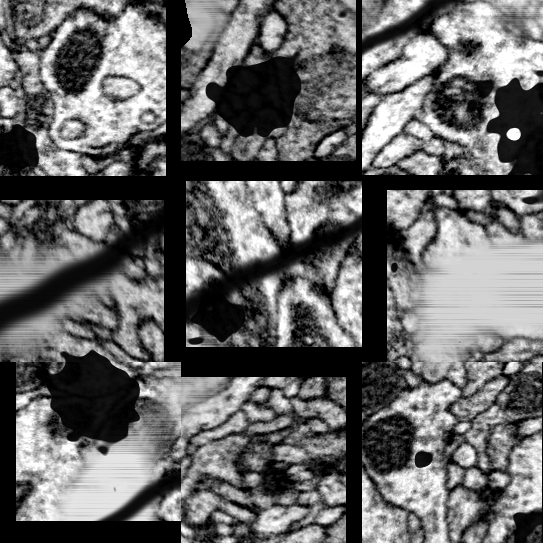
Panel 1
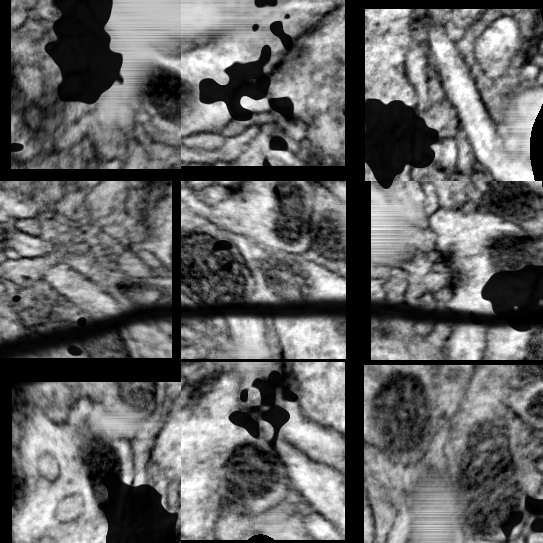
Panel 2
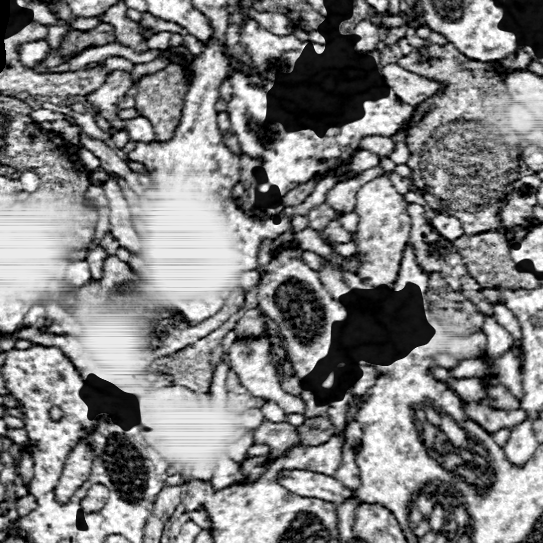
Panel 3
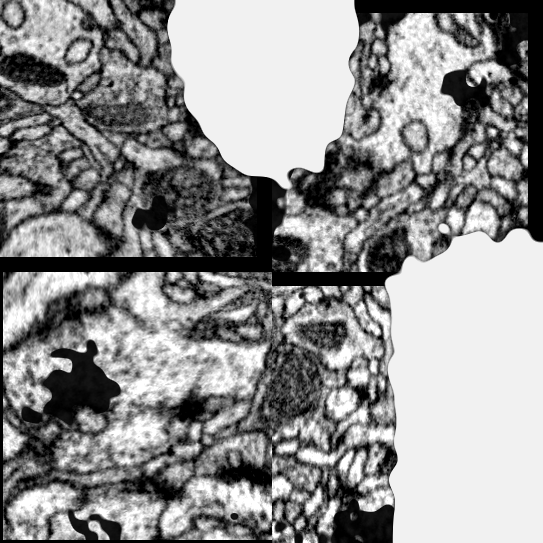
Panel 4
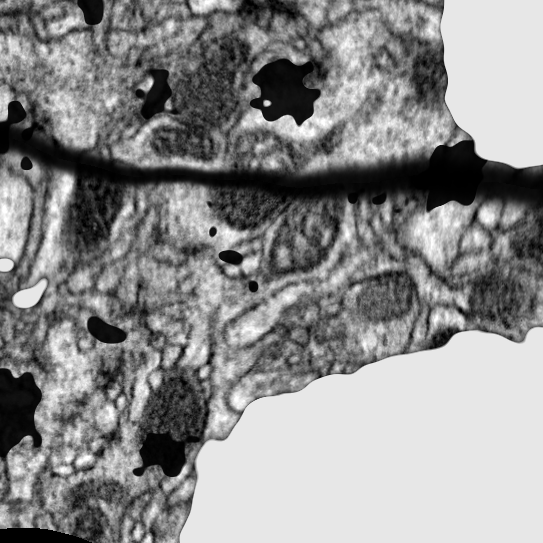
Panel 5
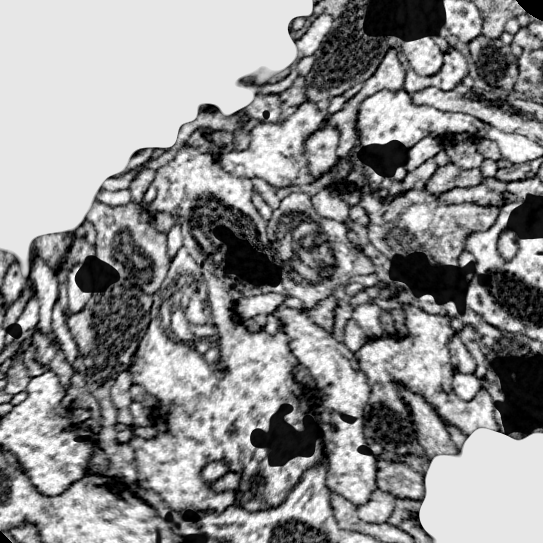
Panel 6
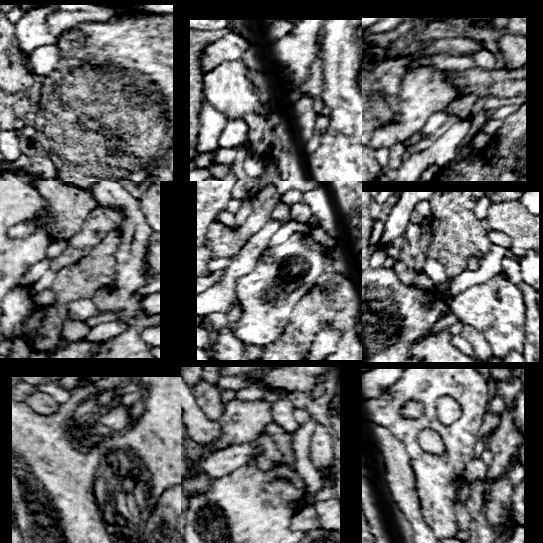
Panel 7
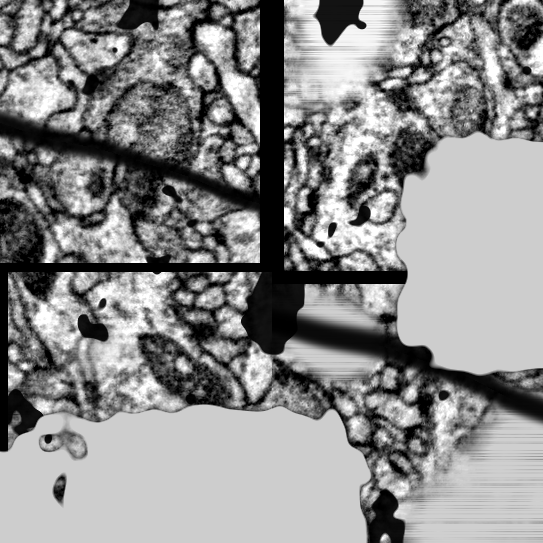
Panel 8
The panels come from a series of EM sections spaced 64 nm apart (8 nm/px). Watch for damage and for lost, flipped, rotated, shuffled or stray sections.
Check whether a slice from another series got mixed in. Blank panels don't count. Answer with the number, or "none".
none

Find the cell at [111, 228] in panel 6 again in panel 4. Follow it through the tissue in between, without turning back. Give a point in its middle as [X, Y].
[331, 329]

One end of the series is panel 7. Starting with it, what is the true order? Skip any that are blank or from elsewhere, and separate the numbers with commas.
7, 3, 8, 1, 2, 5, 6, 4

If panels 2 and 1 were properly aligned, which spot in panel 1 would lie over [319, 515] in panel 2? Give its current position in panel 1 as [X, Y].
[395, 138]

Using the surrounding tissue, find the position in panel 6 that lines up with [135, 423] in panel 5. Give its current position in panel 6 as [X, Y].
[332, 16]

